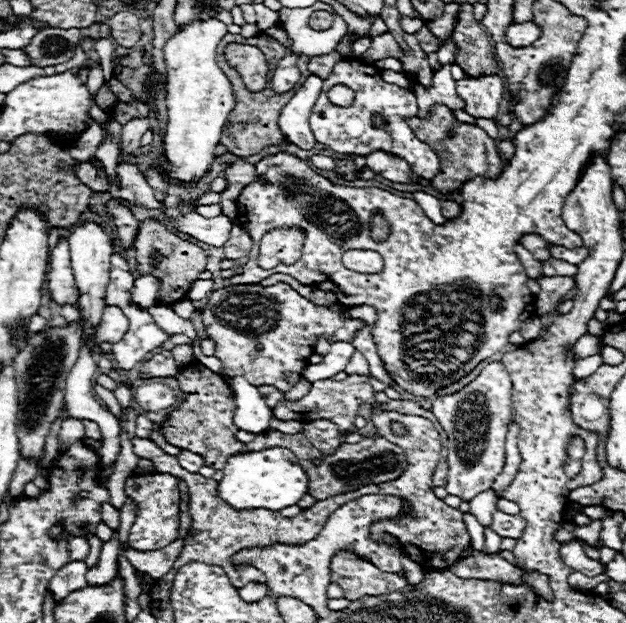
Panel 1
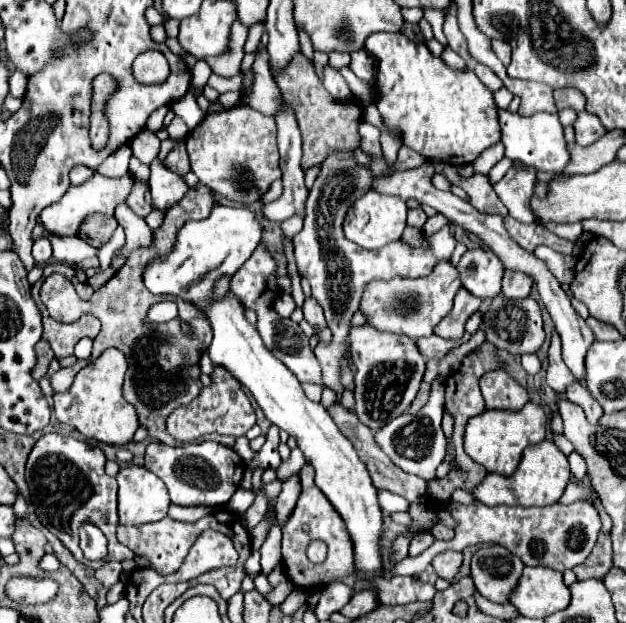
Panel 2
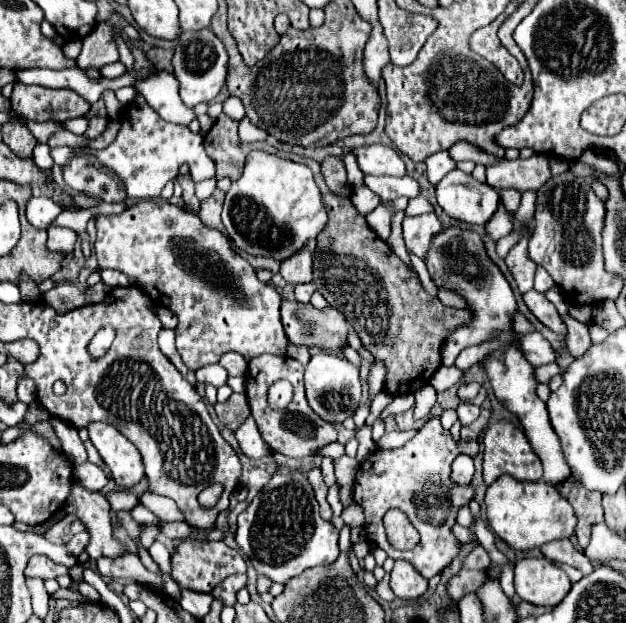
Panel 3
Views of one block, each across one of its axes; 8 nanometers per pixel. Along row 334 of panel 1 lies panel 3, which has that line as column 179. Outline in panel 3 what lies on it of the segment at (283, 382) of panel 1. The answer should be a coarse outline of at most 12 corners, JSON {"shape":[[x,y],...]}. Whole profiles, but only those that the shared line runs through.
{"shape":[[166,200],[98,216],[98,266],[178,316],[190,370],[286,354],[282,298]]}

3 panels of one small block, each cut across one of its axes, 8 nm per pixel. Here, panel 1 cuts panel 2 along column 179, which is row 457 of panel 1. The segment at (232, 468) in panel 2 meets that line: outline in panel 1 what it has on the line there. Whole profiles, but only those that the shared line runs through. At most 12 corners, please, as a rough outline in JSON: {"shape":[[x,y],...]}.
{"shape":[[488,364],[432,400],[448,436],[446,492],[474,498],[504,468],[512,380]]}

